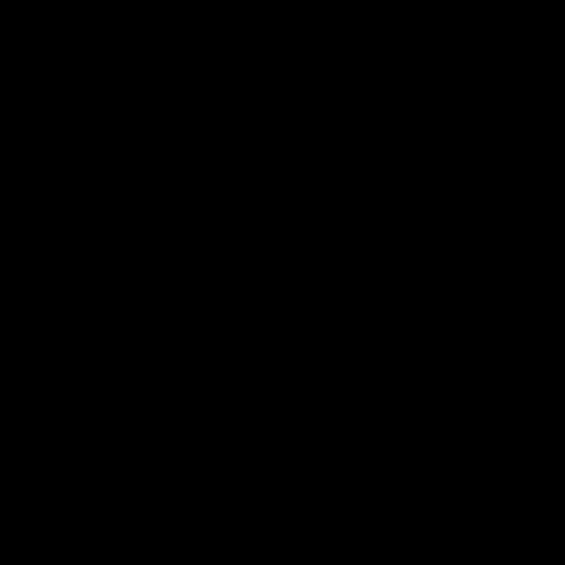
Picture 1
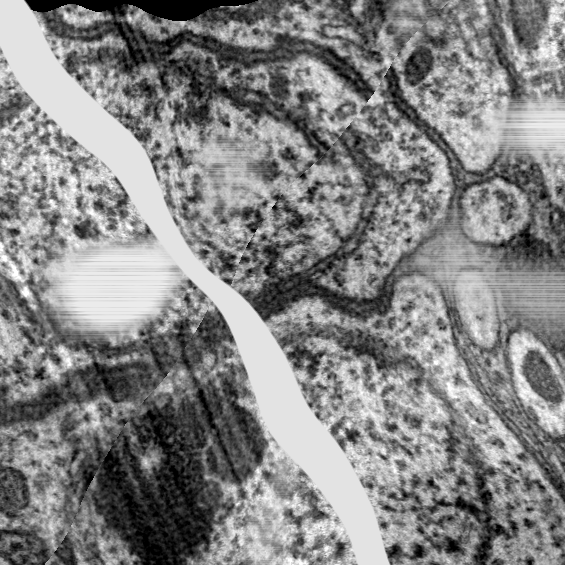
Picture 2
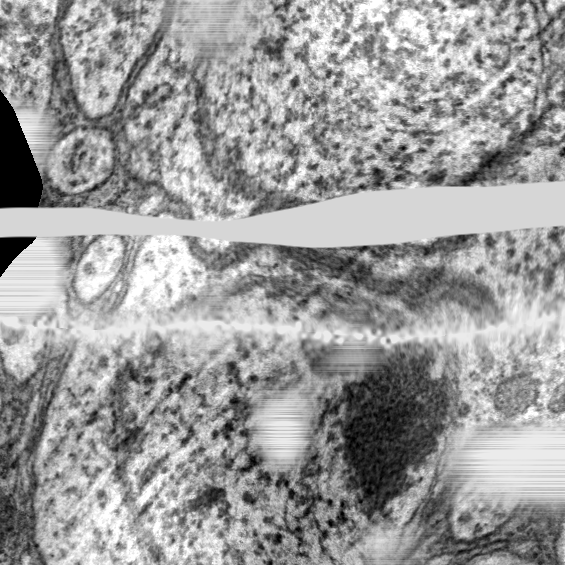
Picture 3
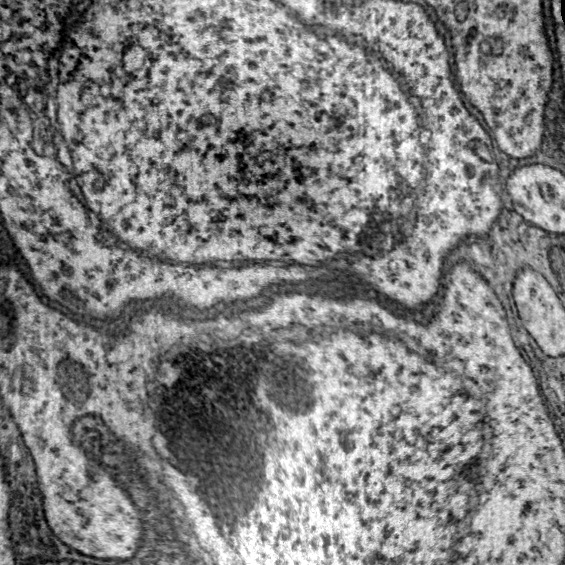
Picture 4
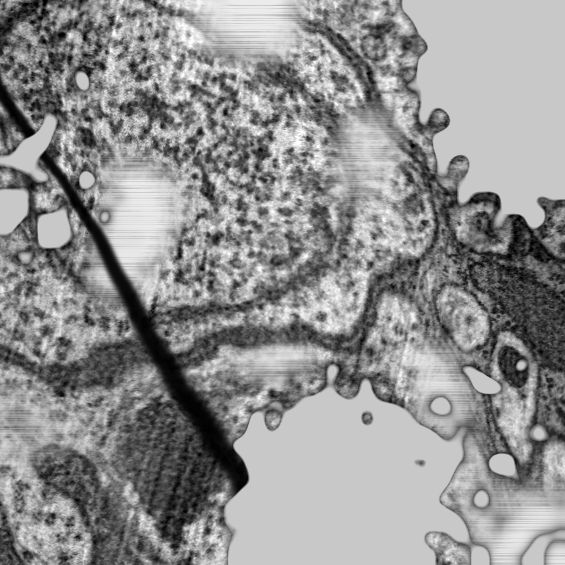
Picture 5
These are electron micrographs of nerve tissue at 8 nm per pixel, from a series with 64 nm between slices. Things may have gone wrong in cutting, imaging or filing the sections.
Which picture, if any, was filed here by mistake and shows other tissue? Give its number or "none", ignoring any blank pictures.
none

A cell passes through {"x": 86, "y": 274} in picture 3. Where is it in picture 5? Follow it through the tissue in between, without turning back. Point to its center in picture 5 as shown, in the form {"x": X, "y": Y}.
{"x": 468, "y": 322}

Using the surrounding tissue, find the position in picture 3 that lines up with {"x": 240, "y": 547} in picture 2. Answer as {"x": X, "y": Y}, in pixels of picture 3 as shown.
{"x": 309, "y": 456}

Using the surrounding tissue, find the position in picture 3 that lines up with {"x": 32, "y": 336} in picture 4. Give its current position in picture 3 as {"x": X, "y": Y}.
{"x": 563, "y": 356}

